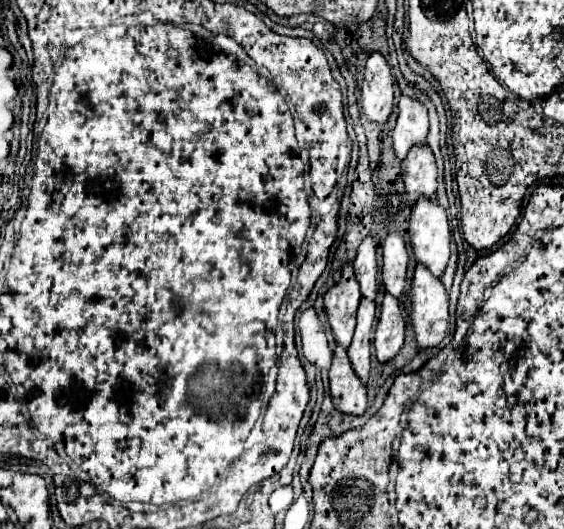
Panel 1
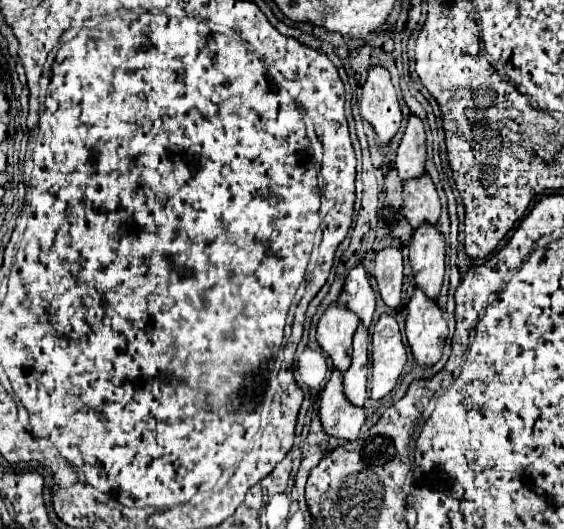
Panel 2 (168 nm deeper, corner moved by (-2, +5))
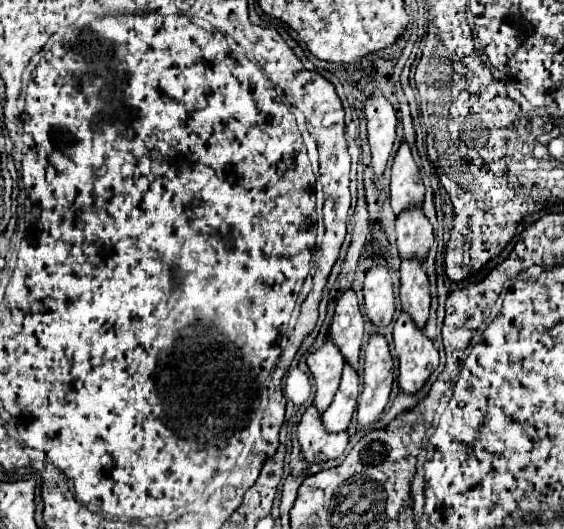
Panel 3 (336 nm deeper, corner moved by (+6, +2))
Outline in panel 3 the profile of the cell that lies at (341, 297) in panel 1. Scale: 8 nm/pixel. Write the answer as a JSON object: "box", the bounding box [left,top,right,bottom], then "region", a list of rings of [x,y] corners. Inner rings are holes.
{"box":[308,339,344,413],"region":[[[328,339],[314,355],[308,355],[308,369],[316,387],[314,407],[318,409],[318,413],[324,413],[334,399],[334,393],[340,385],[342,365],[344,359],[340,357],[340,351]]]}

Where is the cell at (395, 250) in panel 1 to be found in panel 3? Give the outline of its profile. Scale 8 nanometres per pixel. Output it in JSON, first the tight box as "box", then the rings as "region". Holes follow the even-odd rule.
{"box":[364,267,396,327],"region":[[[372,267],[366,273],[364,281],[364,313],[376,327],[390,325],[396,303],[394,303],[394,287],[390,281],[390,273],[386,267]]]}

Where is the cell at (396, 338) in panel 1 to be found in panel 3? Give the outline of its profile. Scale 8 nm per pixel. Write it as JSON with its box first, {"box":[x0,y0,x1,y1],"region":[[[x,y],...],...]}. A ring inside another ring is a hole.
{"box":[356,335,394,425],"region":[[[372,335],[364,351],[364,389],[356,409],[360,425],[372,425],[384,411],[394,381],[390,347],[382,335]]]}

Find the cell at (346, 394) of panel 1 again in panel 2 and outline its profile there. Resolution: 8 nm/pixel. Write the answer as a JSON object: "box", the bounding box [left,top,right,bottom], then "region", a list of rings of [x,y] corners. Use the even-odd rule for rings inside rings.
{"box":[320,368,366,440],"region":[[[338,368],[332,370],[332,376],[322,392],[320,402],[320,420],[324,430],[330,436],[338,436],[344,440],[354,440],[360,434],[360,428],[366,420],[366,410],[362,406],[352,404],[344,390],[344,376]]]}

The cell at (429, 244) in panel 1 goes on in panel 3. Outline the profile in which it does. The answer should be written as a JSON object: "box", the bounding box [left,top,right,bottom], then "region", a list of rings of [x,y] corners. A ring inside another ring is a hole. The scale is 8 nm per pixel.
{"box":[400,261,430,329],"region":[[[402,261],[400,267],[400,305],[418,329],[424,329],[430,311],[430,285],[420,261]]]}

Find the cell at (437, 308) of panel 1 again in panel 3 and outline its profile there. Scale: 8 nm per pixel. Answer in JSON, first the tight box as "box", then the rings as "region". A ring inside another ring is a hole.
{"box":[394,313,438,395],"region":[[[400,313],[394,323],[394,349],[398,355],[398,385],[406,395],[414,395],[428,381],[430,373],[438,367],[438,349],[424,335],[422,329],[412,325],[412,319]]]}

